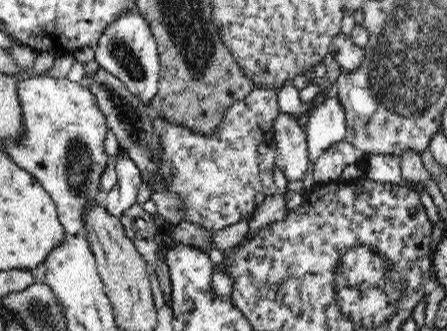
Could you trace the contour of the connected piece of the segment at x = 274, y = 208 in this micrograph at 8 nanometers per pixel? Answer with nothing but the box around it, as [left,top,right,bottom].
[246,166,289,240]

